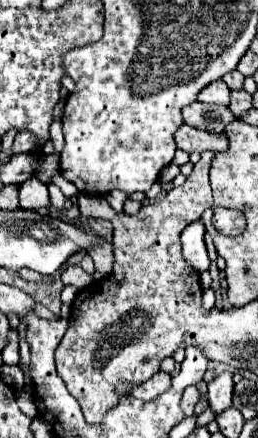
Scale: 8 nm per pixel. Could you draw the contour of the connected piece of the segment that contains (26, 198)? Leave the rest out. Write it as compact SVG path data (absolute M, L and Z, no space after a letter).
M27 179L19 187L19 205L21 209L39 209L49 207L49 191L47 185L39 179Z

